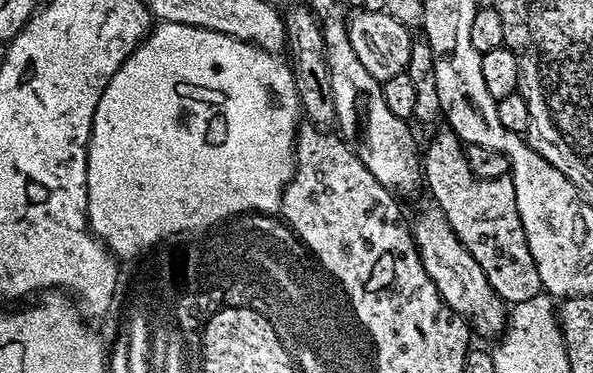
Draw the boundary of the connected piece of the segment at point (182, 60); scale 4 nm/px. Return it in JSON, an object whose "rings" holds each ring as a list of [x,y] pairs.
{"rings":[[[171,21],[159,24],[139,45],[138,50],[123,63],[120,71],[112,75],[96,107],[96,115],[90,132],[88,171],[86,172],[88,187],[86,215],[90,232],[99,241],[103,241],[107,250],[118,258],[122,251],[132,251],[133,248],[143,249],[146,241],[152,241],[155,235],[161,235],[170,229],[170,201],[184,201],[184,203],[202,201],[204,223],[209,223],[210,217],[222,217],[231,209],[244,209],[249,214],[277,214],[282,207],[282,193],[286,190],[290,176],[294,174],[294,139],[299,124],[300,106],[294,82],[294,71],[288,67],[281,56],[266,53],[256,45],[249,45],[246,41],[229,37],[220,31],[181,25]]]}

